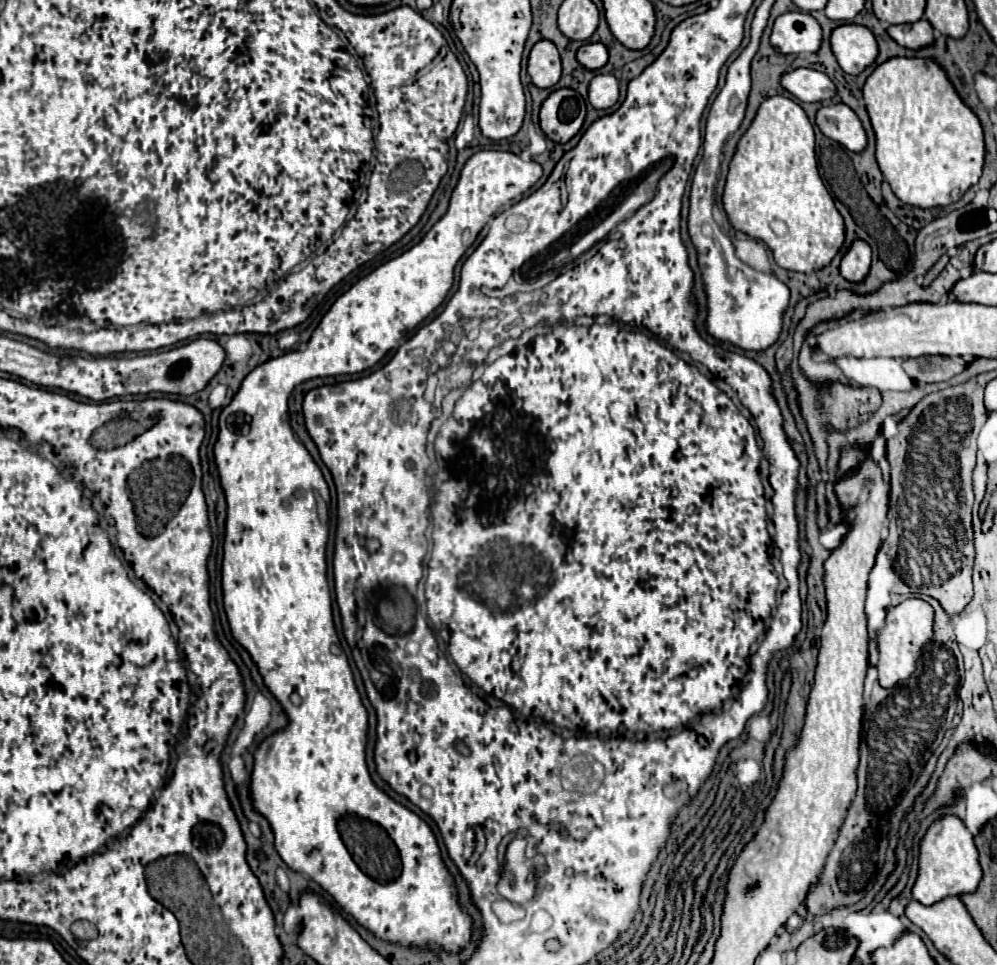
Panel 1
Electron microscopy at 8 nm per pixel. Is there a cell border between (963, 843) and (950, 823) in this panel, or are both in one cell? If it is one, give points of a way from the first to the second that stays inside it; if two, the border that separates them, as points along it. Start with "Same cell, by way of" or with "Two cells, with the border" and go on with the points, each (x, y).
Same cell, by way of (960, 833)

